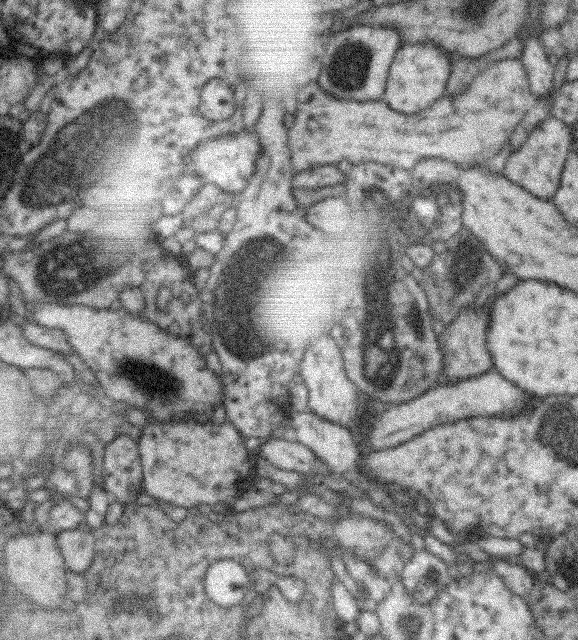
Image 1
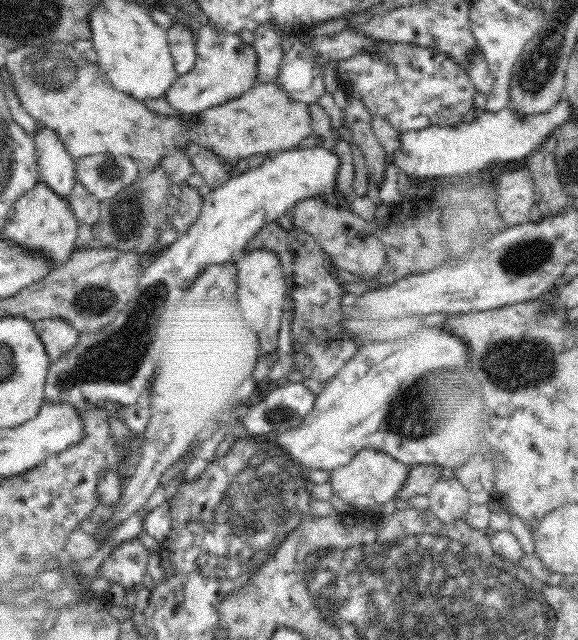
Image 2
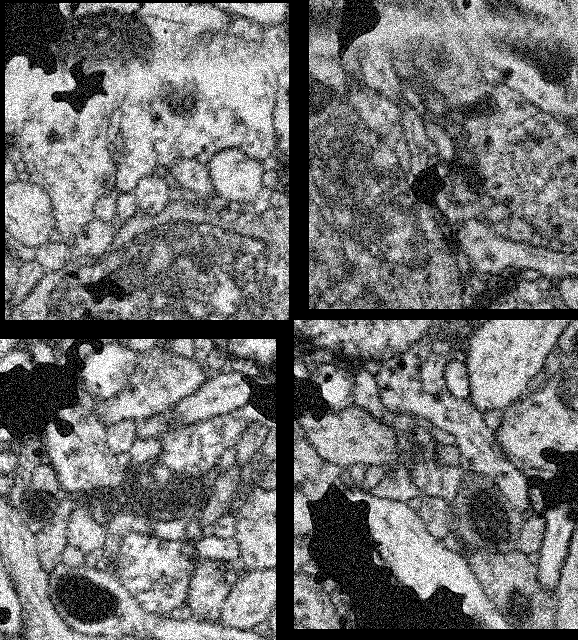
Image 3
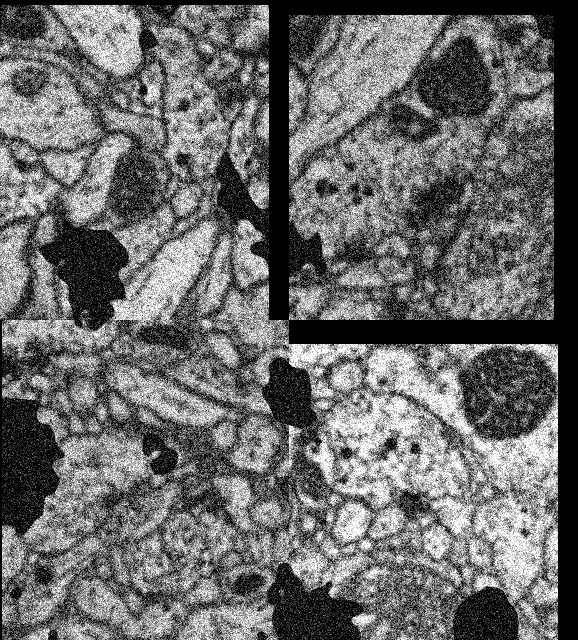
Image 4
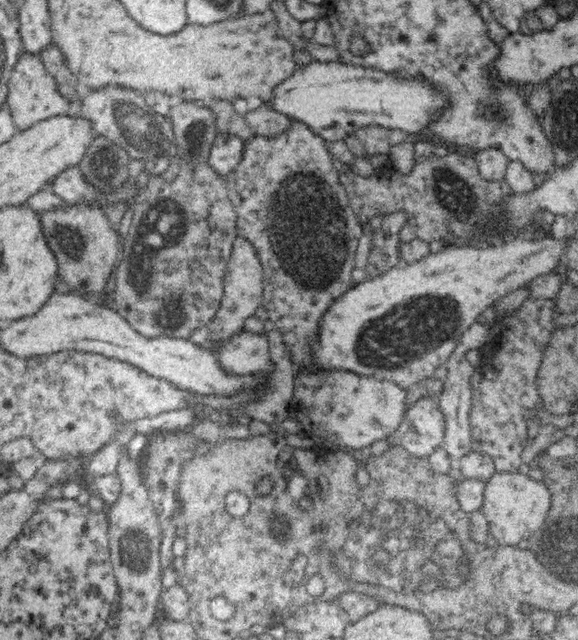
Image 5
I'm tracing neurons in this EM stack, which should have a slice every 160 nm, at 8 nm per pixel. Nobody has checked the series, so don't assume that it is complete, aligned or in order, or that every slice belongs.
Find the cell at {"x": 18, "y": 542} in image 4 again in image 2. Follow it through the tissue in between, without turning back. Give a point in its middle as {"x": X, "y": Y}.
{"x": 261, "y": 292}

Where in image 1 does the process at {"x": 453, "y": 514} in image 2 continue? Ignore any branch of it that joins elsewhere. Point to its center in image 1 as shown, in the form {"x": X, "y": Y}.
{"x": 122, "y": 479}

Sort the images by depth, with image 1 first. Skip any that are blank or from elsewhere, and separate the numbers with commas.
1, 5, 2, 3, 4

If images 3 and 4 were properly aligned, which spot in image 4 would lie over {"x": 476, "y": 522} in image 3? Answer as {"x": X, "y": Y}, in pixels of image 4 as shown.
{"x": 141, "y": 208}

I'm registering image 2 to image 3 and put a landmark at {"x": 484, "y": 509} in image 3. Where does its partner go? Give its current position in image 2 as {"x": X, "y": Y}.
{"x": 143, "y": 192}

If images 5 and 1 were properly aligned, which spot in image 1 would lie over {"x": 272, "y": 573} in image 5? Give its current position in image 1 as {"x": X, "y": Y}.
{"x": 267, "y": 637}

